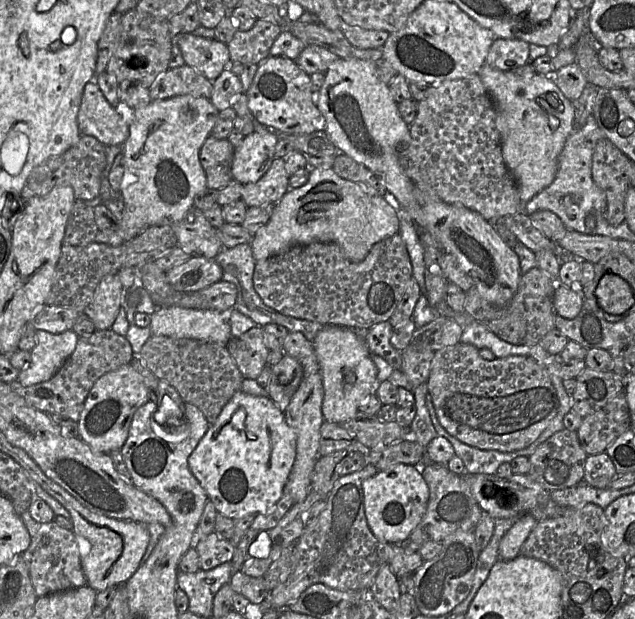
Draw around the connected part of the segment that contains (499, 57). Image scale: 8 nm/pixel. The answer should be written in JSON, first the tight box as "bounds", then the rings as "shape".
{"bounds":[486,38,529,71],"shape":[[[496,38],[489,50],[486,64],[502,71],[512,71],[529,63],[529,43],[519,39]]]}

